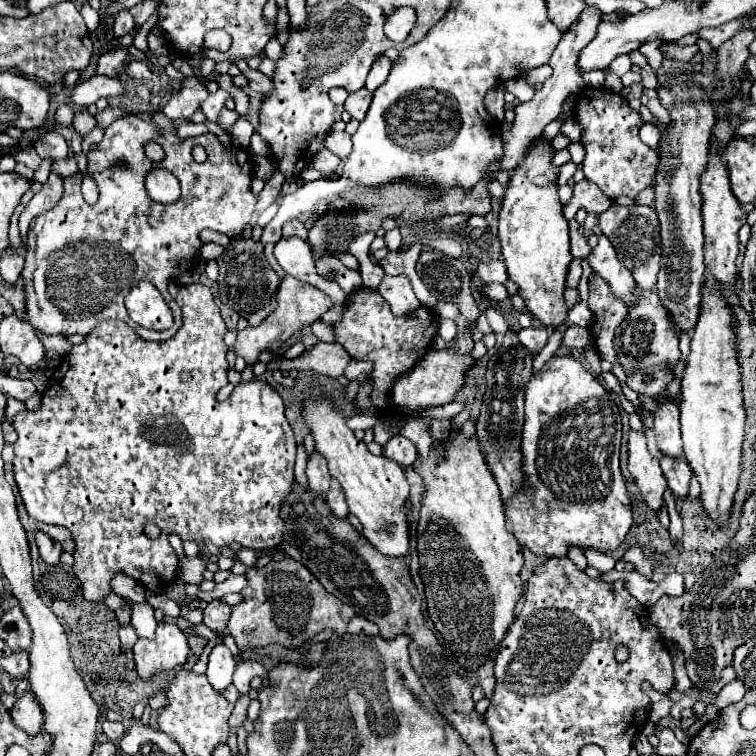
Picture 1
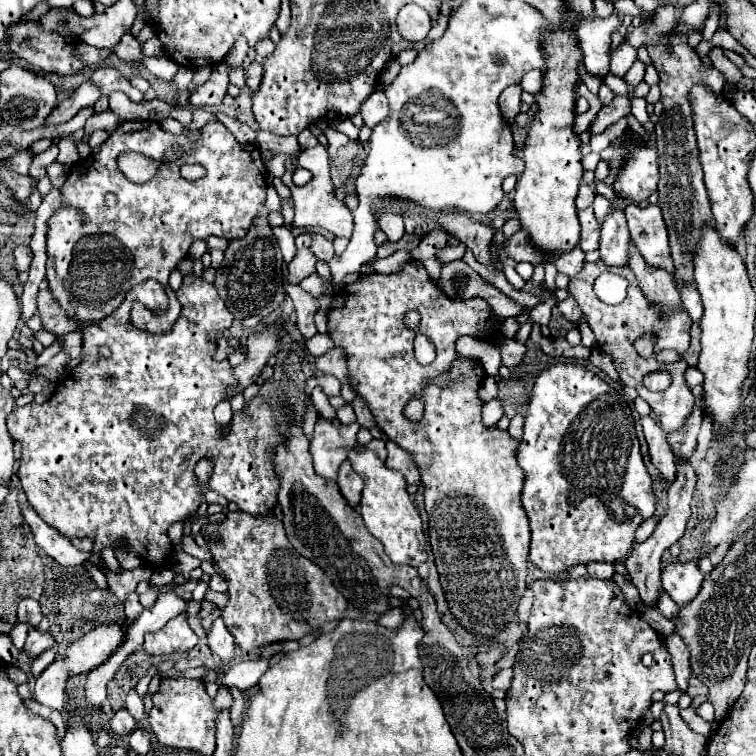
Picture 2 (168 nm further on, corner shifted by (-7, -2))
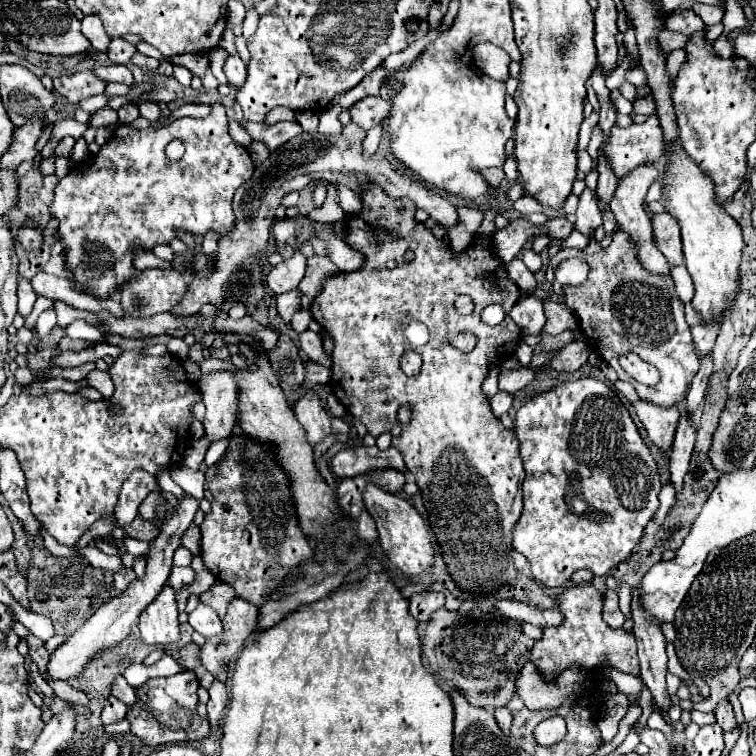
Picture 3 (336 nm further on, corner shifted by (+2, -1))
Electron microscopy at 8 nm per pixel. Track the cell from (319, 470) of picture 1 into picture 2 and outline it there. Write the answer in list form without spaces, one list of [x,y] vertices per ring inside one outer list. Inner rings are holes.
[[[318,420],[314,428],[314,436],[310,442],[310,454],[314,458],[314,470],[322,478],[336,480],[340,464],[346,460],[344,448],[356,446],[356,434],[360,430],[360,424],[348,424],[348,426],[332,426],[328,420]]]

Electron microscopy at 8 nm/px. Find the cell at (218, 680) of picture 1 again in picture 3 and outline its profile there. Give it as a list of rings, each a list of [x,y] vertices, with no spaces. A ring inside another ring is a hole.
[[[203,601],[189,613],[189,625],[201,633],[203,637],[209,637],[209,635],[217,635],[221,633],[223,625],[221,625],[221,619],[219,615],[215,613],[215,609],[211,609],[209,605],[205,605]]]

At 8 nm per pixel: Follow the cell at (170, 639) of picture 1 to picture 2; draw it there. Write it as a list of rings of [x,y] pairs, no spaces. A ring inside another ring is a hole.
[[[180,614],[172,618],[162,630],[148,634],[144,638],[144,650],[150,656],[172,656],[172,654],[186,654],[198,644],[198,636],[186,622],[186,616]]]

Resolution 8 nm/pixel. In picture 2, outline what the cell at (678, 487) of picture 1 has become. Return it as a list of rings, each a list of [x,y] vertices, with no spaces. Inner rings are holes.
[[[696,406],[692,410],[692,414],[688,416],[684,428],[680,432],[674,432],[672,436],[668,436],[668,446],[672,446],[672,452],[676,456],[678,462],[688,462],[694,448],[696,448],[696,438],[702,426],[702,410],[700,406]]]

